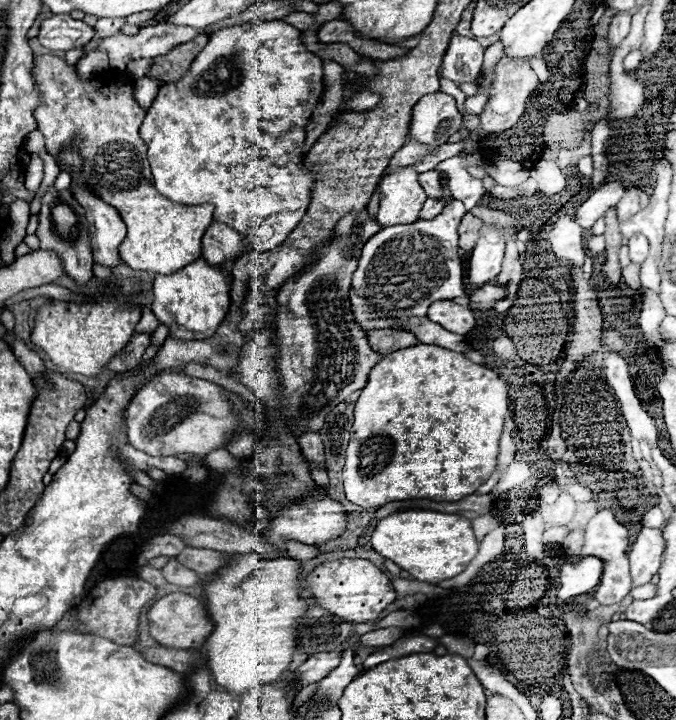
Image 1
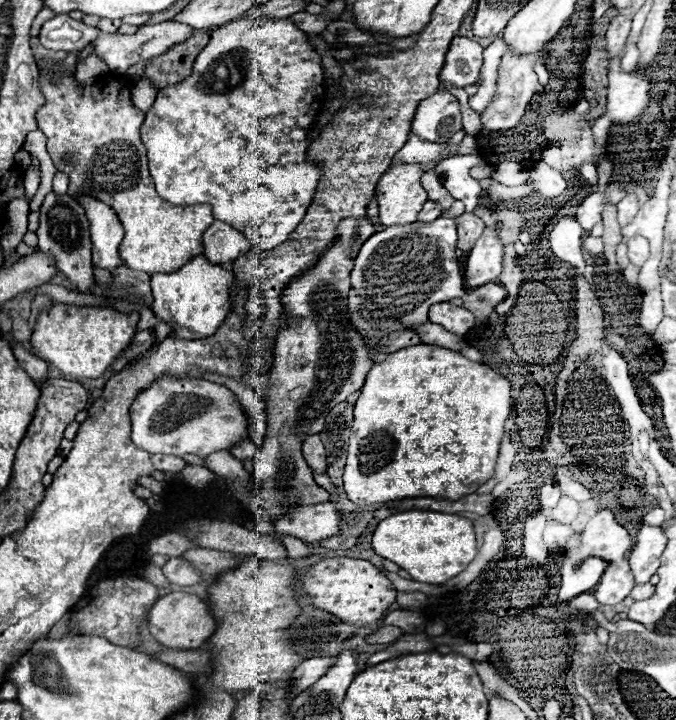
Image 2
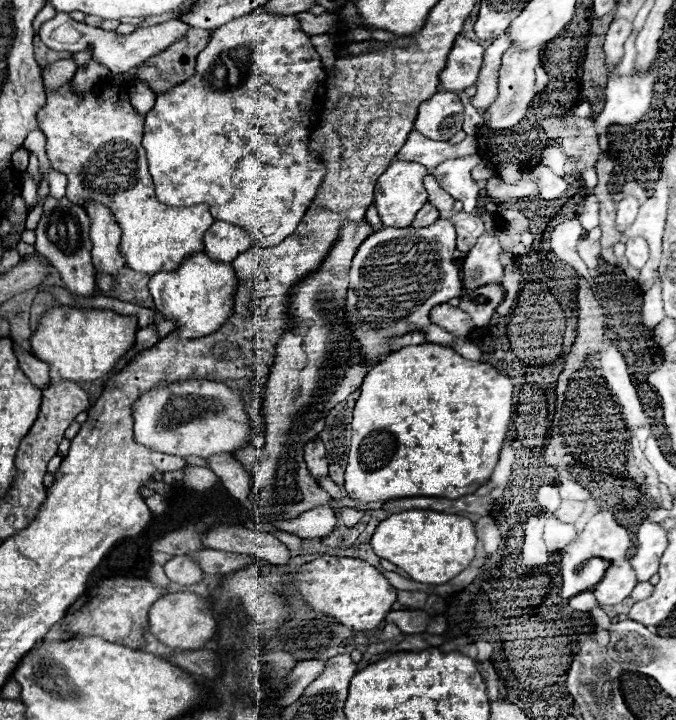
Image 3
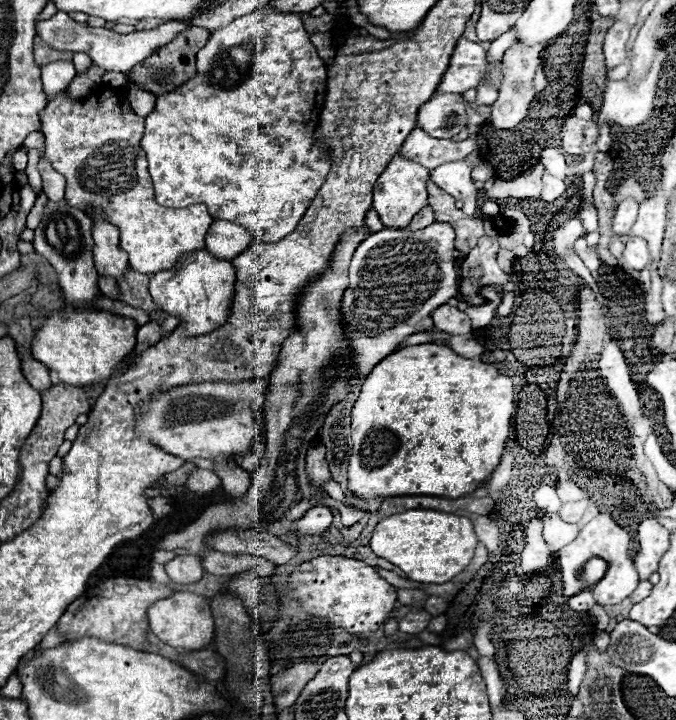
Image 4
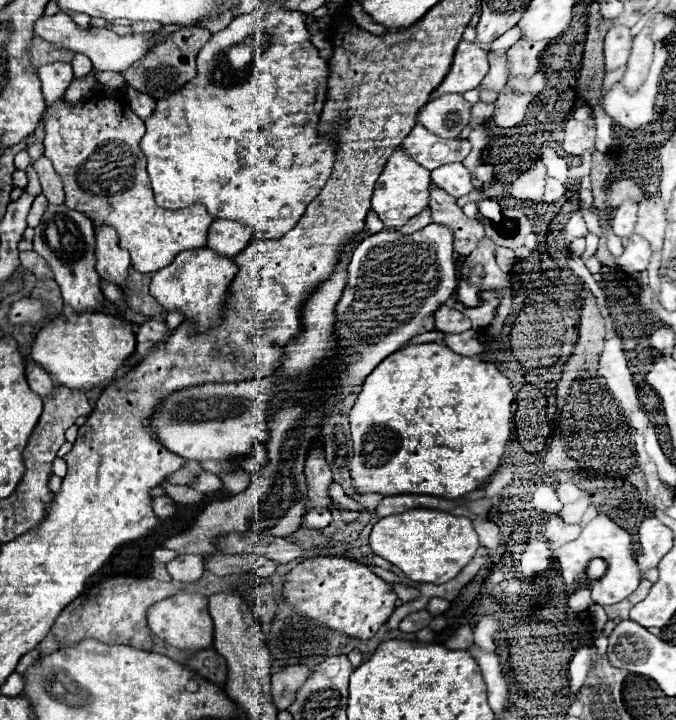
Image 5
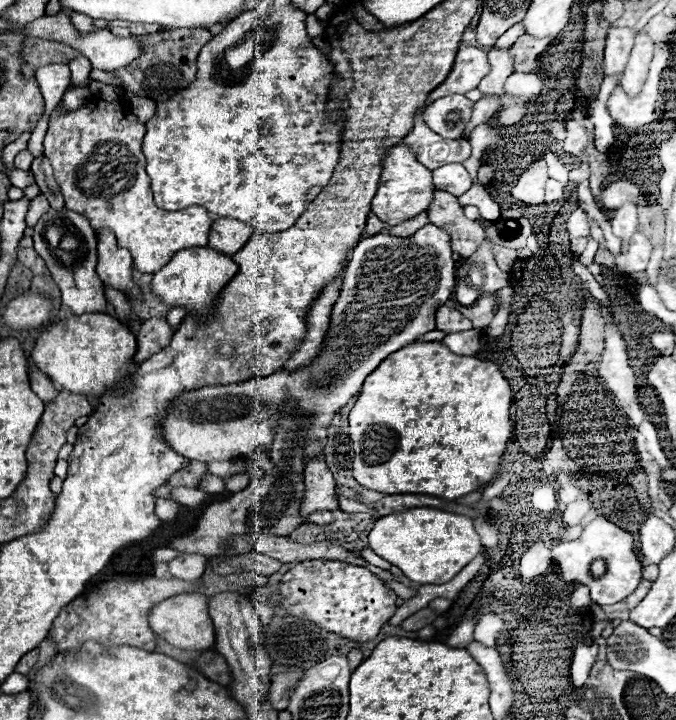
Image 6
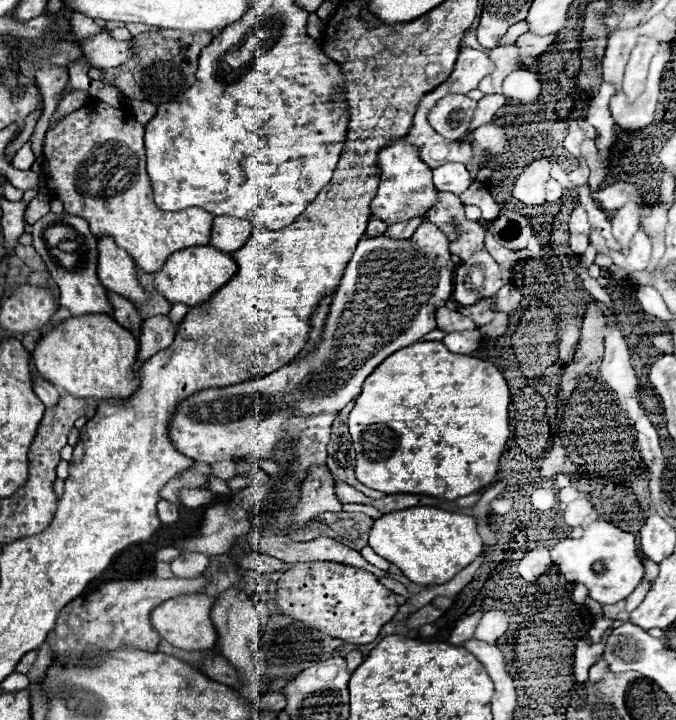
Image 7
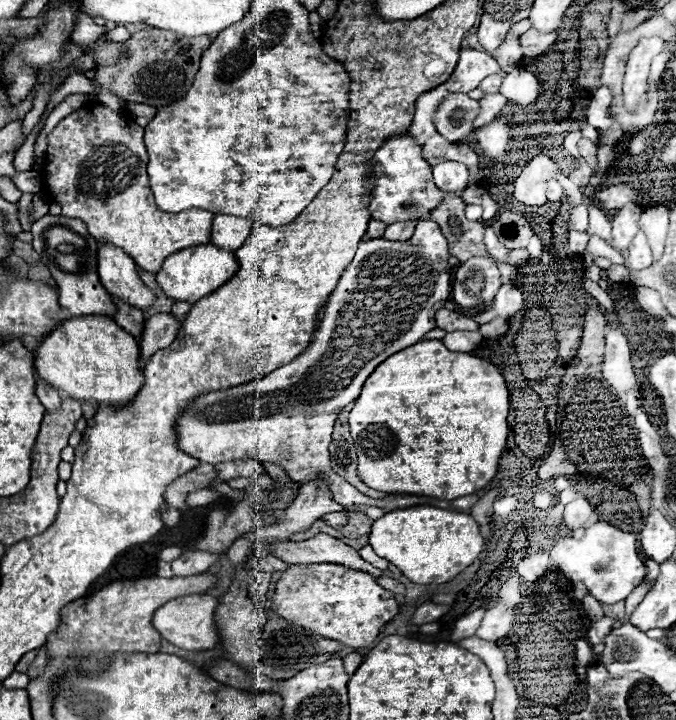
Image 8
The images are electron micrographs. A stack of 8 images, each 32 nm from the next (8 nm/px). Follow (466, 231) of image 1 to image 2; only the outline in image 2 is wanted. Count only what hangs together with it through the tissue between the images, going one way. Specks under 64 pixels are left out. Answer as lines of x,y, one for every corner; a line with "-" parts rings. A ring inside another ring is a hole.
464,213
458,220
458,248
468,252
474,248
474,242
480,237
484,222
473,213

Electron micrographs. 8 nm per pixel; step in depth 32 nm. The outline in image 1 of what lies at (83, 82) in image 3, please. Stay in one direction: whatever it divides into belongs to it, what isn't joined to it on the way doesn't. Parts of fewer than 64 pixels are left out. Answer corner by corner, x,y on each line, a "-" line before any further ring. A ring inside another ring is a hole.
92,50
86,56
82,56
76,64
76,70
82,78
92,78
94,74
100,74
110,68
110,60
106,58
104,50

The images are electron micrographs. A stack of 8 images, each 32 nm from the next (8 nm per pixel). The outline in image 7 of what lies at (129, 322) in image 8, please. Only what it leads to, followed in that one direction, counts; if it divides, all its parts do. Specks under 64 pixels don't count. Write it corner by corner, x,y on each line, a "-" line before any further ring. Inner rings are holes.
108,290
108,298
110,298
112,306
114,306
114,318
116,318
116,322
120,322
134,336
138,336
140,334
140,326
142,326
142,318
136,312
136,308
130,302
126,302
126,298
120,298
120,294
114,294
110,290

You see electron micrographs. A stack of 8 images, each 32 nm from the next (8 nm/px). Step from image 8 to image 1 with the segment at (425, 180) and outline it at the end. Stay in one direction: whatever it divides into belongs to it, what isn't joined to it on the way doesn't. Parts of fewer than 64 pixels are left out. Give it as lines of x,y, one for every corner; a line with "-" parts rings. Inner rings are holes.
412,166
400,168
380,180
380,210
376,218
382,226
412,224
418,220
426,198
418,184
418,172

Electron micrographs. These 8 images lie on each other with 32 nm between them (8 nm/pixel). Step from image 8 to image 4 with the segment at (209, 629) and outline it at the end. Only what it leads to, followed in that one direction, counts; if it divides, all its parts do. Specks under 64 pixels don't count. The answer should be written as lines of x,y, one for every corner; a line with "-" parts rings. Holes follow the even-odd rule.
176,592
168,598
158,600
148,610
150,632
156,634
164,644
182,648
182,650
198,650
212,642
214,638
214,618
210,614
210,602
204,596
190,594
190,592

